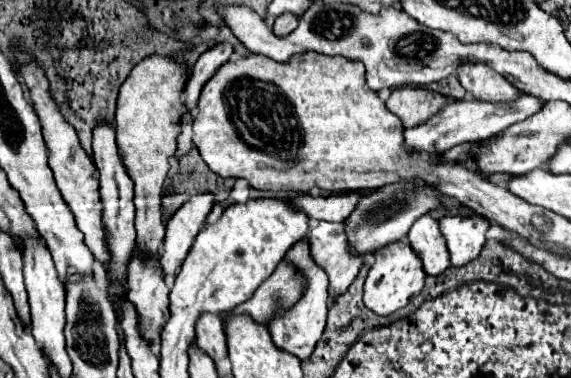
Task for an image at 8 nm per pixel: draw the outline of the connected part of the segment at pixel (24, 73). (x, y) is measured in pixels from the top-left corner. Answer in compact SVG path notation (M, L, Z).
M16 55L16 63L20 67L18 77L24 81L28 93L30 93L34 111L42 123L42 135L48 145L50 169L54 173L58 191L62 193L64 201L68 203L70 211L76 217L78 229L84 233L84 243L90 247L94 259L104 267L104 263L108 263L108 251L104 251L104 223L100 223L100 211L104 211L104 209L100 207L100 185L96 179L96 165L94 165L92 157L82 149L74 127L66 123L66 119L64 119L64 115L60 115L60 109L56 107L56 103L52 103L52 95L48 91L48 81L44 79L44 71L40 71L40 67L32 67L32 63L28 63L28 57L30 55Z

